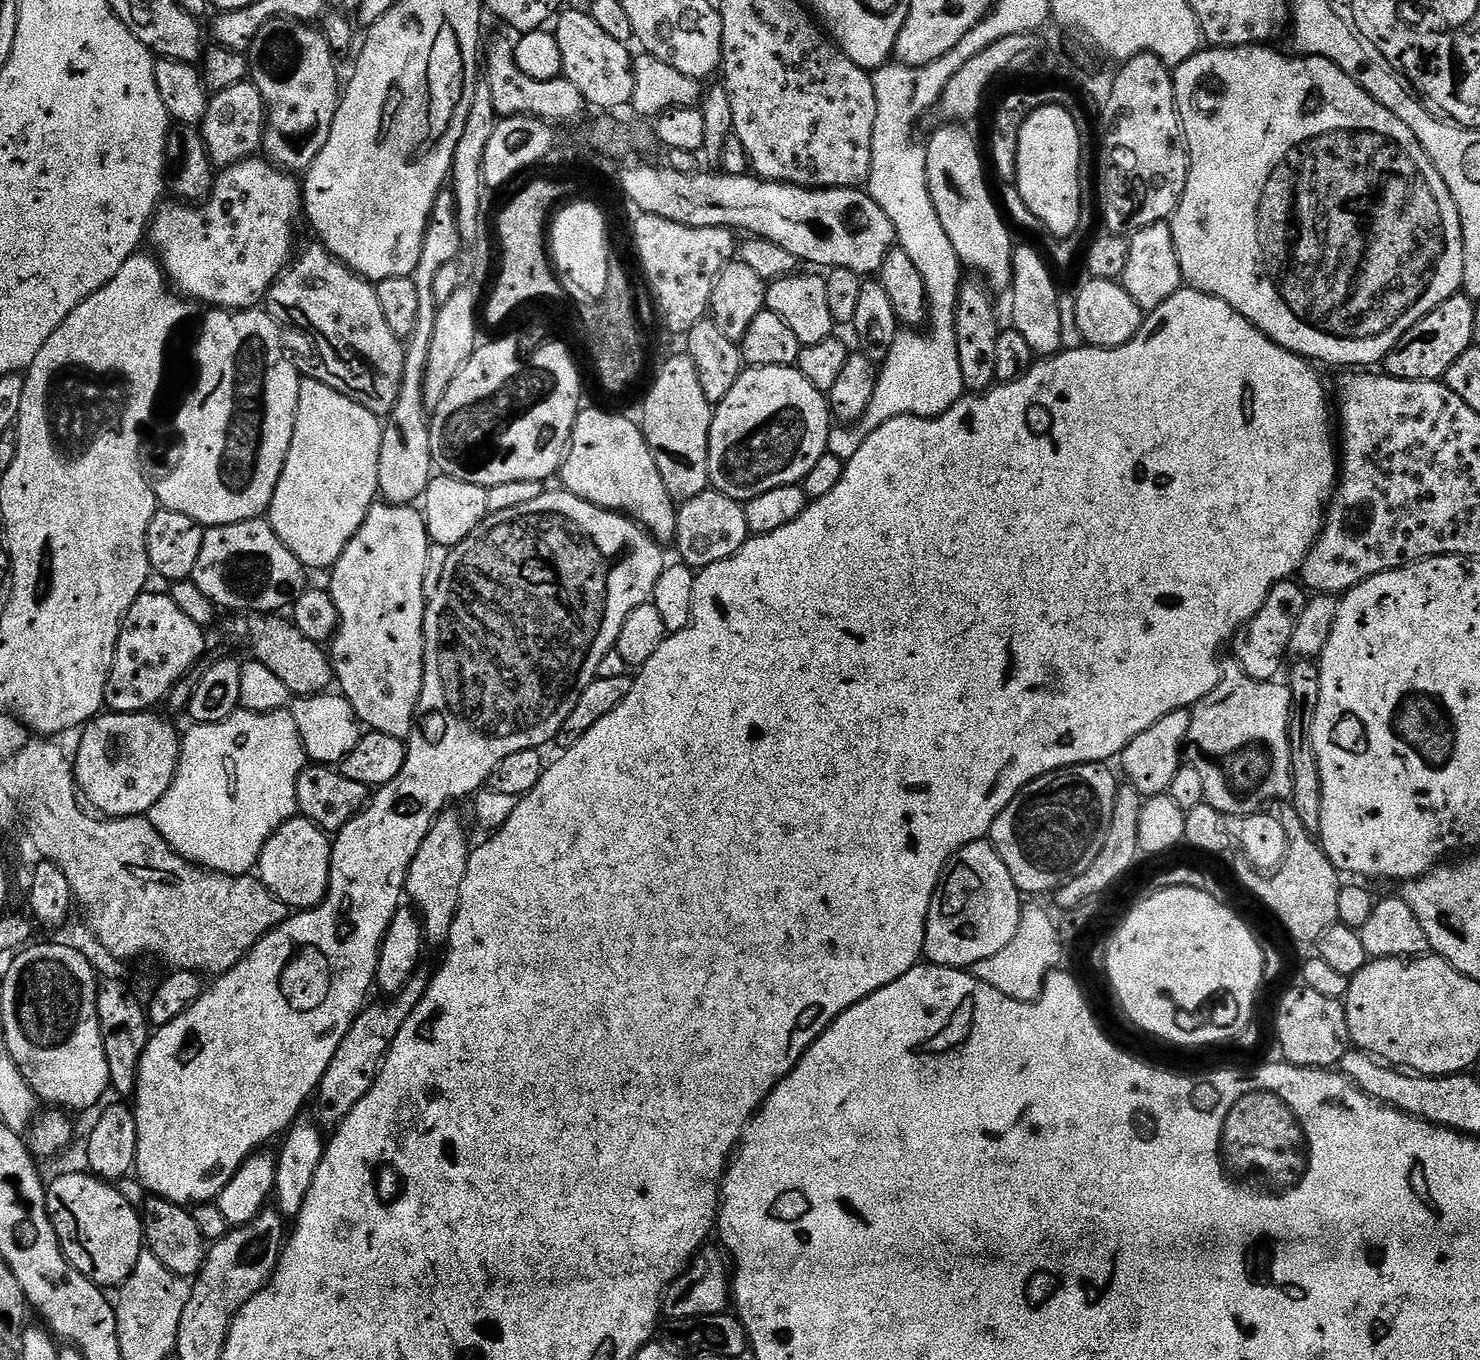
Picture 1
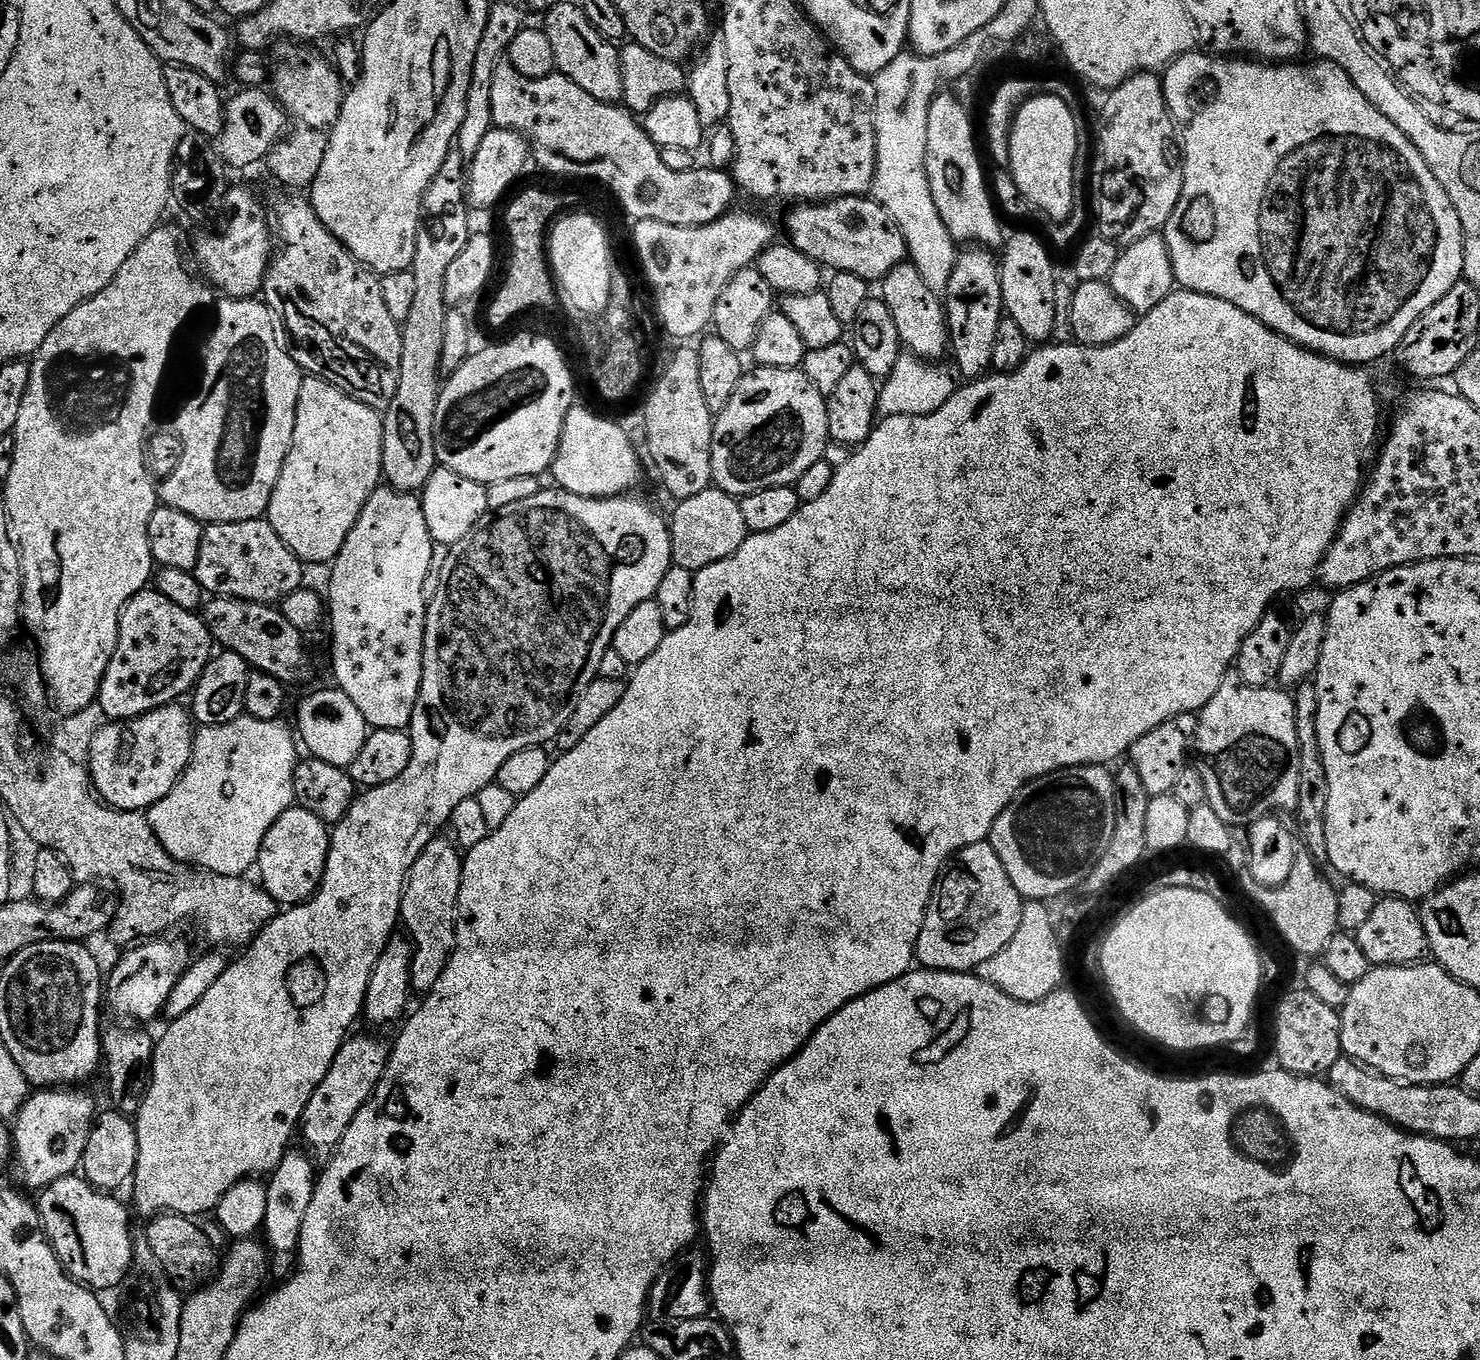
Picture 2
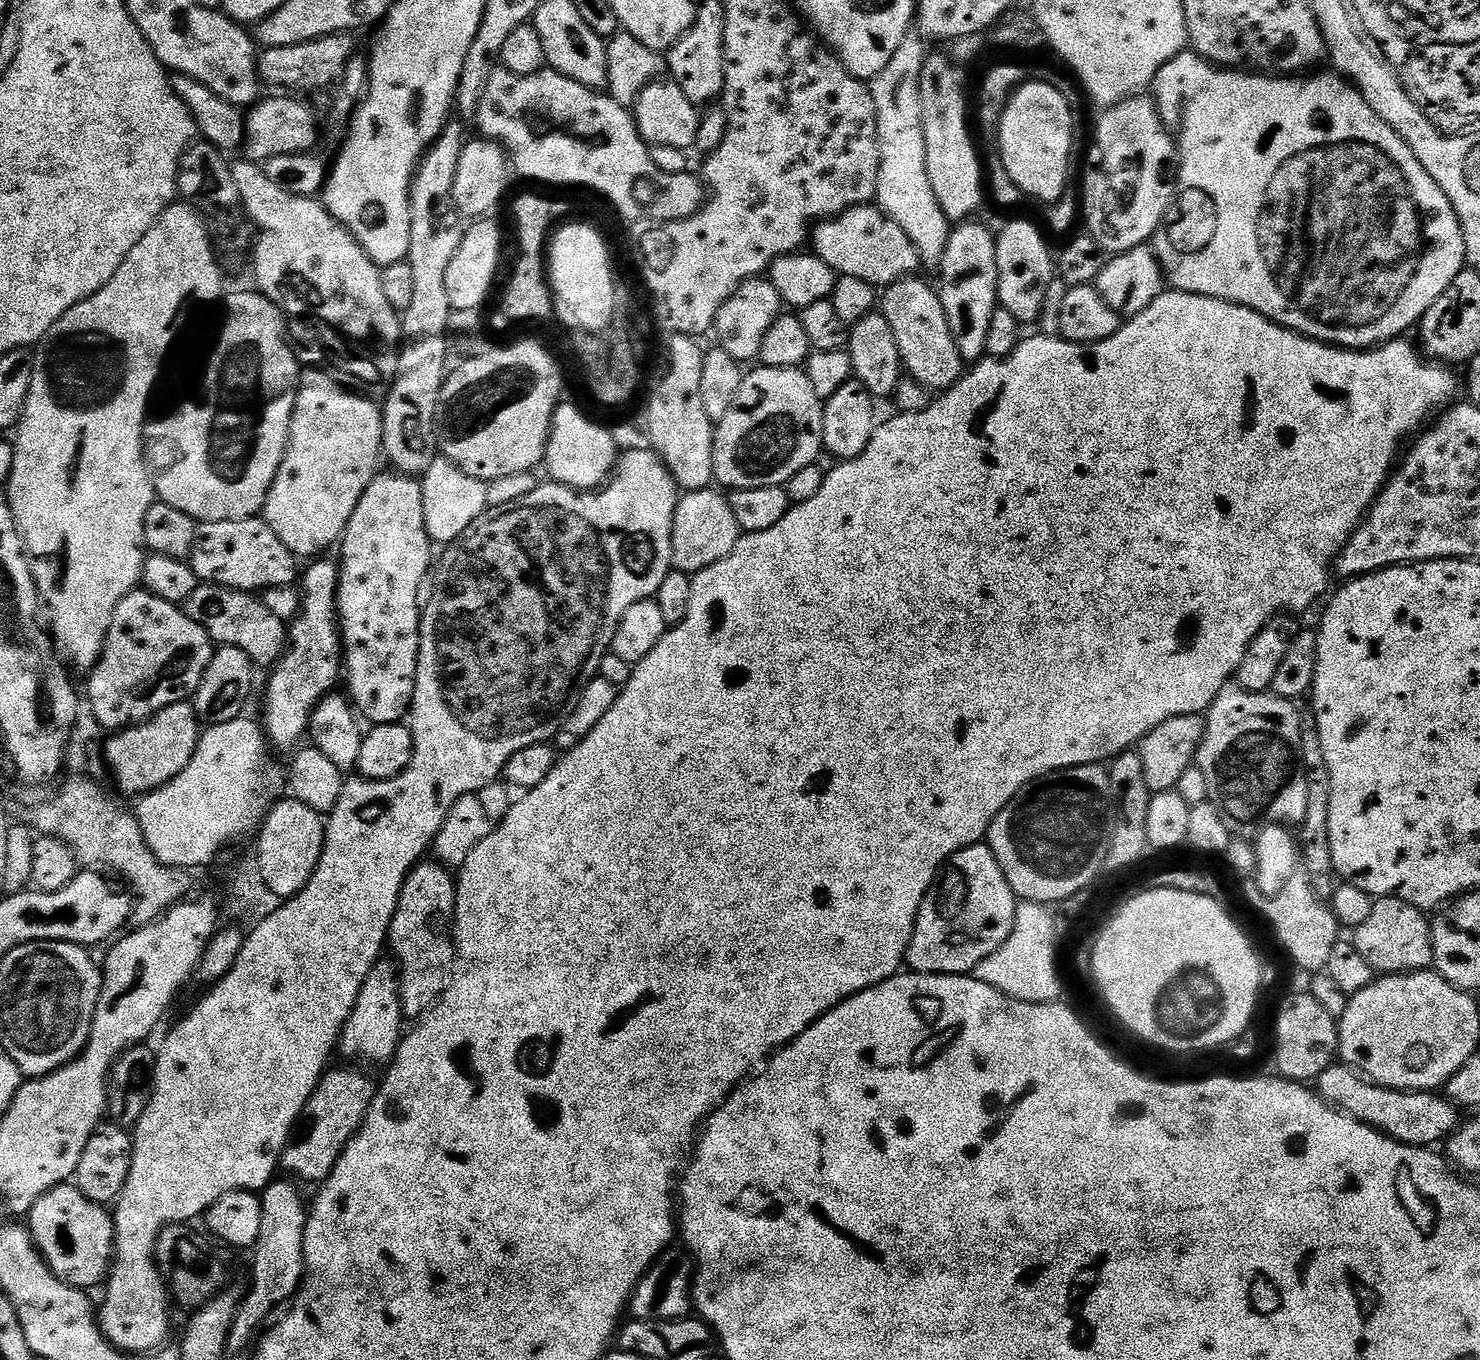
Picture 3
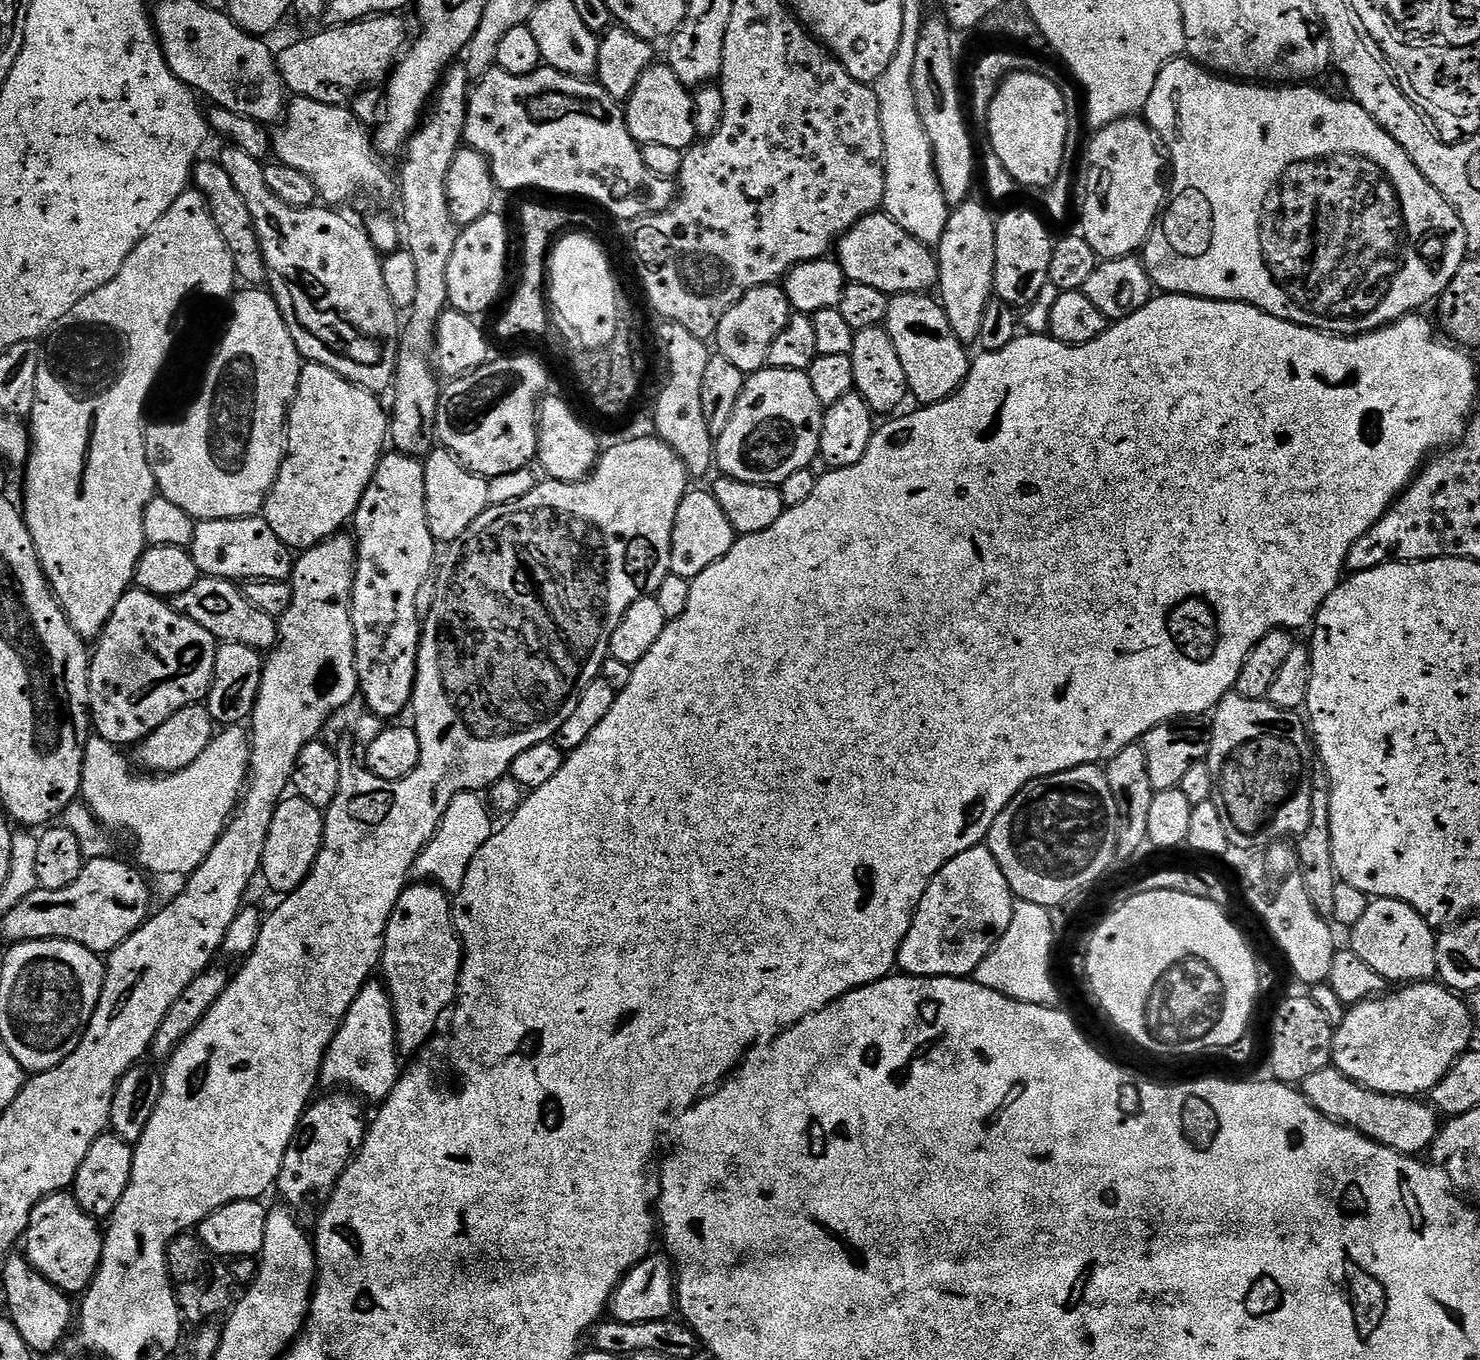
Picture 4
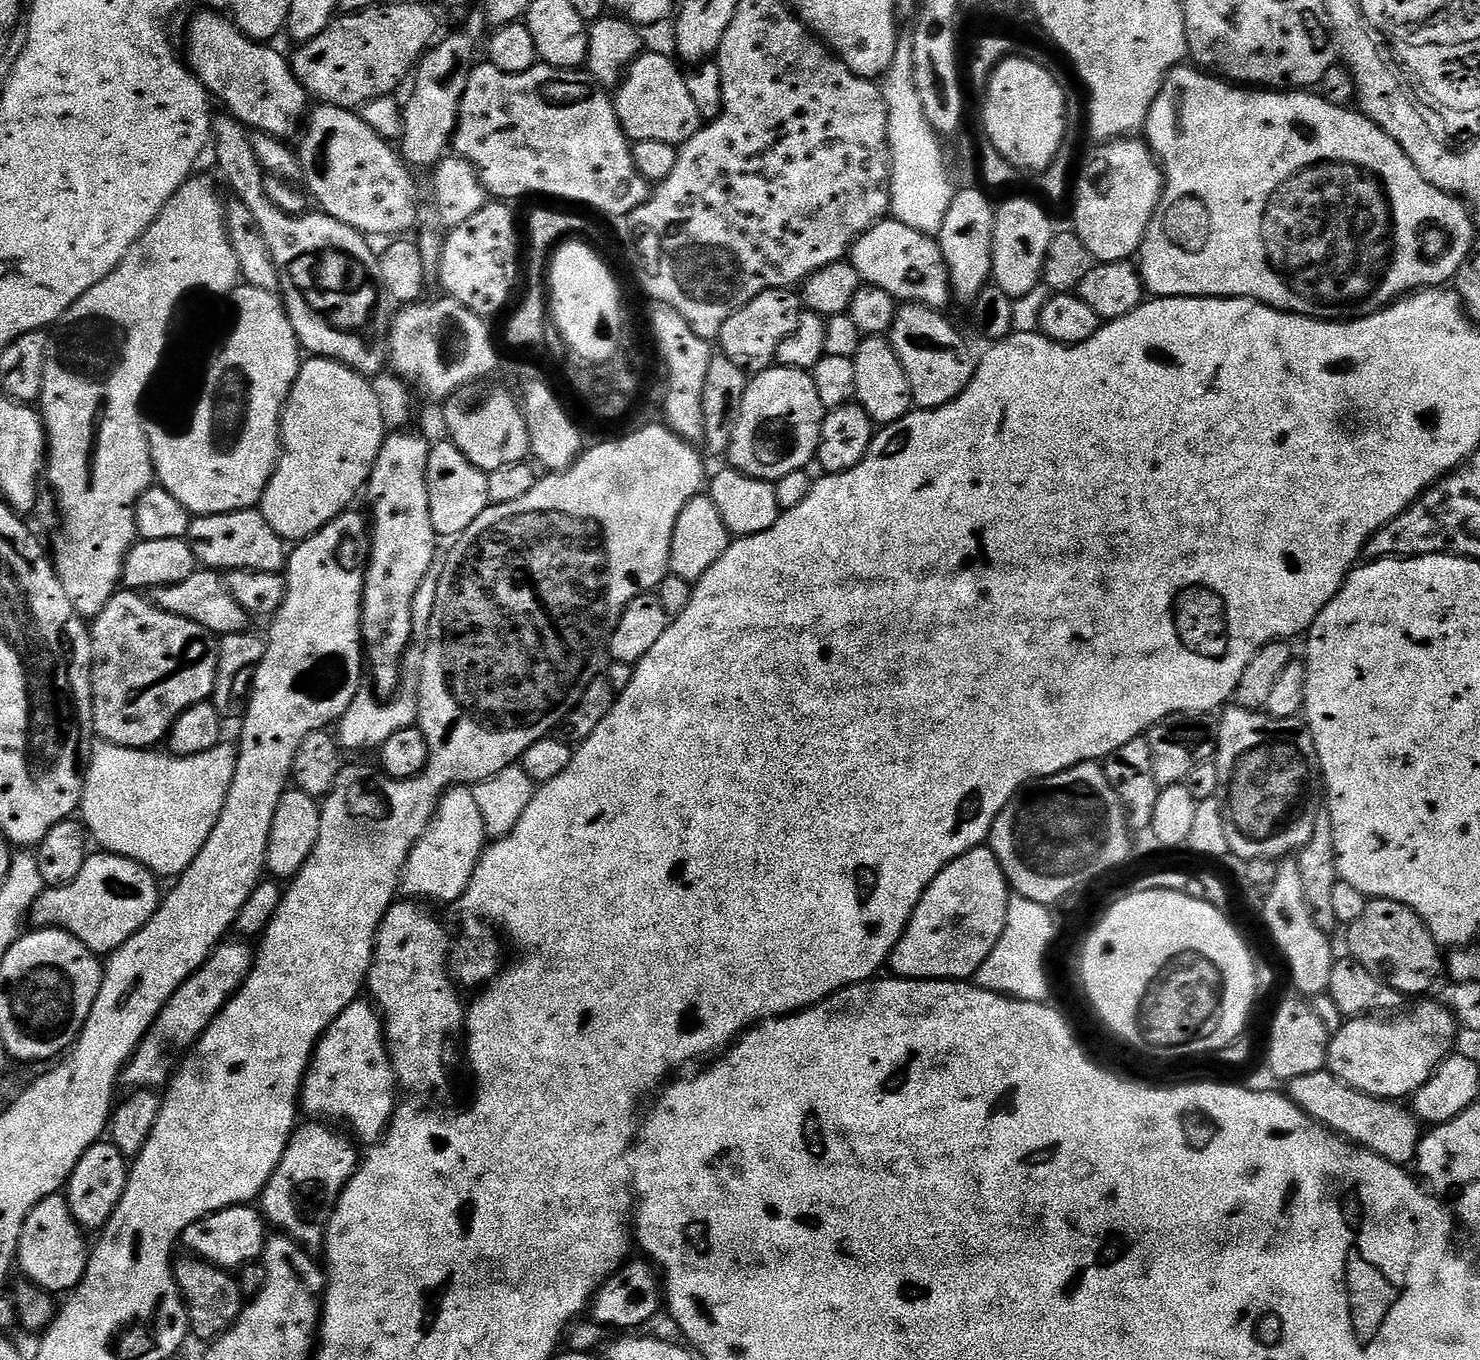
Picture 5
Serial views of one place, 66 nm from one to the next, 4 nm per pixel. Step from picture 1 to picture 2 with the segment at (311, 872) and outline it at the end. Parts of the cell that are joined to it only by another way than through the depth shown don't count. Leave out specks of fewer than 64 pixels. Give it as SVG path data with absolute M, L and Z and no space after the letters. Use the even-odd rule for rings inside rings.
M298 806L288 808L286 814L270 826L270 834L266 834L262 842L258 880L264 891L274 897L277 905L291 906L311 900L324 877L331 841L329 825L324 824L322 818L310 814L310 810L302 810Z

